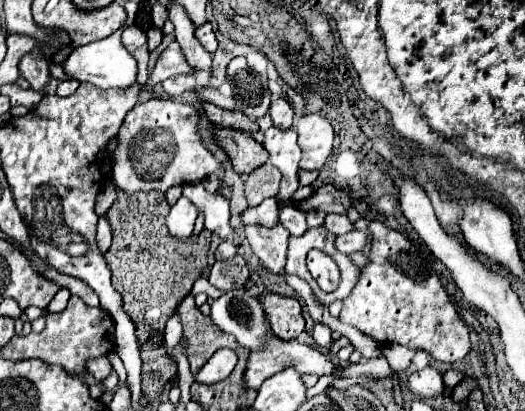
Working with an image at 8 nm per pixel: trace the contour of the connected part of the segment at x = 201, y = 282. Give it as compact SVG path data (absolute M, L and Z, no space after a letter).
M199 277L199 279L195 281L195 285L193 285L193 289L191 289L191 295L199 295L199 293L207 293L211 299L217 299L217 297L221 295L221 291L215 289L215 287L207 281L207 277Z

